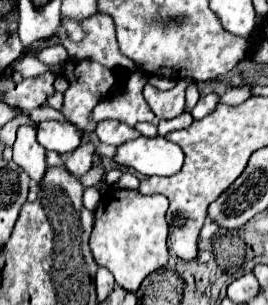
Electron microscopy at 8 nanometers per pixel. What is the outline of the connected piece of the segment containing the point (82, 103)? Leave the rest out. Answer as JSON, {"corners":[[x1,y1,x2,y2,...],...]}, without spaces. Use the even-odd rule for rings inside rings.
{"corners":[[79,60,77,64,67,62,63,76,69,80,69,90,63,94,63,114,79,128,93,130,95,122,89,120,89,112,115,88,113,70,91,60]]}

